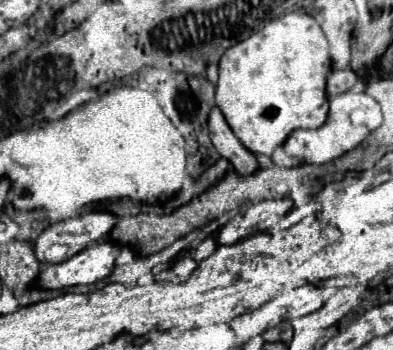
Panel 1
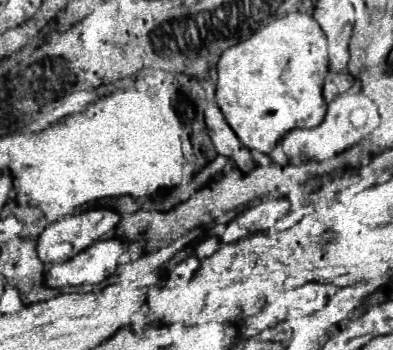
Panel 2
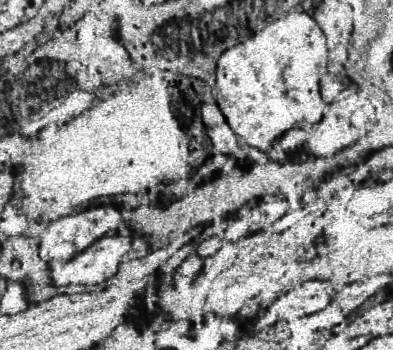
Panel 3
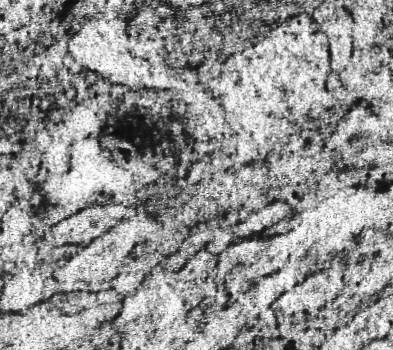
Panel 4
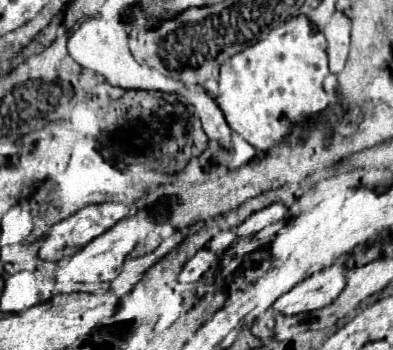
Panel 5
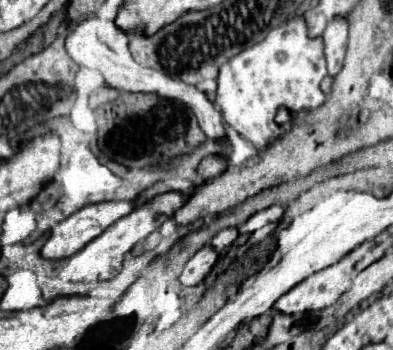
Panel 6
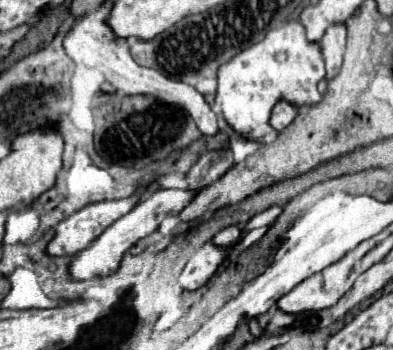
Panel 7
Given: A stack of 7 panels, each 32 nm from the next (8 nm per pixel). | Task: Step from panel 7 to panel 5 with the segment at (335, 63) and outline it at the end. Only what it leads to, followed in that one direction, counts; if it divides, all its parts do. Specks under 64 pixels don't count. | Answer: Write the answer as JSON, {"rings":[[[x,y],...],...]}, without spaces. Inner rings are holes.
{"rings":[[[334,12],[330,20],[324,24],[320,34],[326,38],[326,54],[328,54],[328,70],[330,74],[338,74],[344,68],[344,60],[348,56],[348,40],[350,40],[350,20],[342,12]]]}

